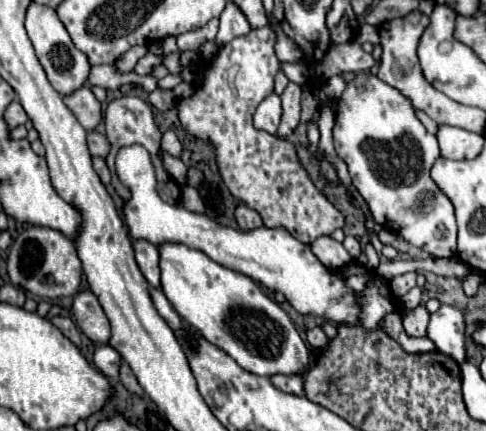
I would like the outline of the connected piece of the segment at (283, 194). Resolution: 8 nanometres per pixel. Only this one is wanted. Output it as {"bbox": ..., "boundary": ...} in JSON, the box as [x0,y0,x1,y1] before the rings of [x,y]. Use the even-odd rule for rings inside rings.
{"bbox":[179,28,345,244],"boundary":[[[255,28],[249,34],[237,36],[229,44],[221,46],[213,60],[199,62],[197,66],[199,70],[205,72],[205,80],[197,86],[191,98],[179,100],[179,120],[189,134],[211,140],[211,144],[217,150],[217,162],[219,162],[223,182],[227,184],[227,188],[237,200],[241,200],[243,204],[259,212],[267,228],[285,228],[299,242],[311,244],[319,236],[329,236],[333,230],[343,228],[345,220],[341,212],[323,194],[317,192],[307,172],[299,164],[293,144],[253,128],[253,112],[261,100],[273,94],[273,78],[279,72],[279,60],[273,52],[273,42],[275,42],[275,34],[271,34],[271,30]]]}

